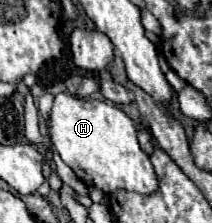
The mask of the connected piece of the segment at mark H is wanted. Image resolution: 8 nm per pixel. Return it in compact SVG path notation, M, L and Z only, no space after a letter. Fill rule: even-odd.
M68 92L56 94L46 122L46 132L60 158L84 184L96 186L102 192L132 190L150 194L154 188L158 188L150 158L138 146L134 122L110 102L76 98Z

